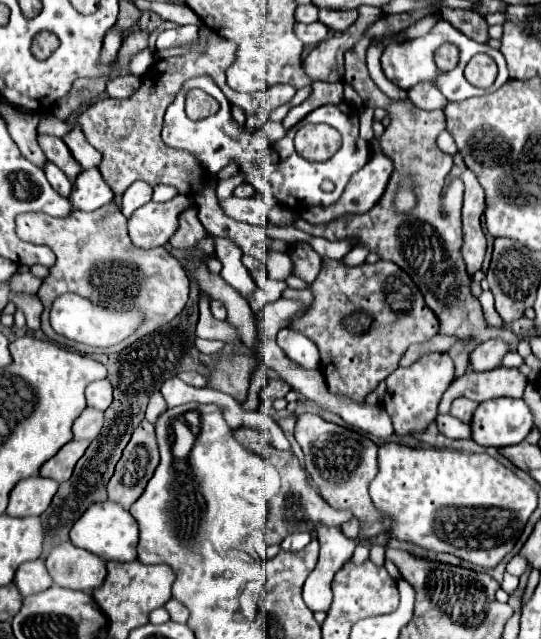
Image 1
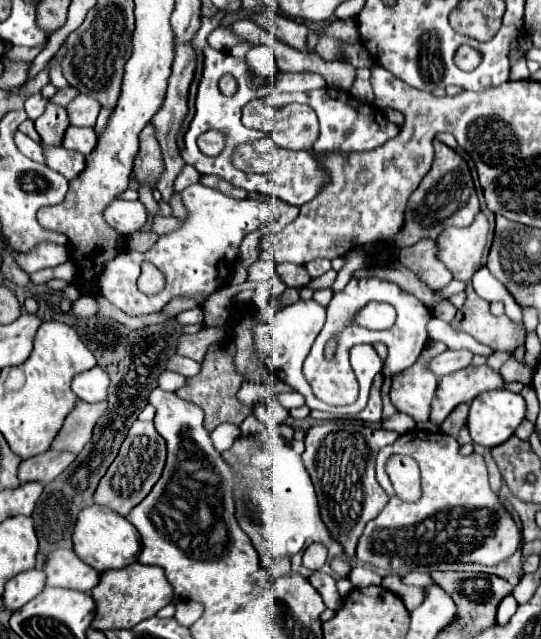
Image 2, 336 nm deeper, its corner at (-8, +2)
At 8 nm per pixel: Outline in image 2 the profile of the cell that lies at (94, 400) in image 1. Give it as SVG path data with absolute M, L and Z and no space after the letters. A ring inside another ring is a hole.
M100 367L82 371L78 375L74 375L72 379L72 391L78 395L78 399L88 401L88 403L96 403L96 401L104 401L106 393L108 393L108 373Z

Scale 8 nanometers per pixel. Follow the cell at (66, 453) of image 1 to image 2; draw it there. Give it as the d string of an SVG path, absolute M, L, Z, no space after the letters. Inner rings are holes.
M46 451L36 457L24 459L18 467L18 479L20 479L20 483L38 481L38 483L46 485L46 483L54 481L74 461L74 457L76 457L74 453Z

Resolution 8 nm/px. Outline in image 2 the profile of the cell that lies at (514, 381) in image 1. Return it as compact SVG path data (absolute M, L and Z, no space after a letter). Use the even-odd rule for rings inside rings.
M488 365L466 367L456 373L444 375L438 383L438 389L432 401L430 421L440 425L456 405L470 403L480 393L490 389L500 389L500 387L504 387L504 379Z

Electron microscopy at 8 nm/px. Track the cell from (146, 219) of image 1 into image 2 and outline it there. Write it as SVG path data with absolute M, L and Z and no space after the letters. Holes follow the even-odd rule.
M116 199L104 209L104 221L120 235L130 235L140 231L146 223L146 209L140 201Z

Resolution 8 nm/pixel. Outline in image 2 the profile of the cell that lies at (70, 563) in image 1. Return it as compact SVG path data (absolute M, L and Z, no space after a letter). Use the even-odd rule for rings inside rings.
M56 549L48 555L46 565L46 587L64 587L88 593L100 579L100 573L86 565L72 549Z

